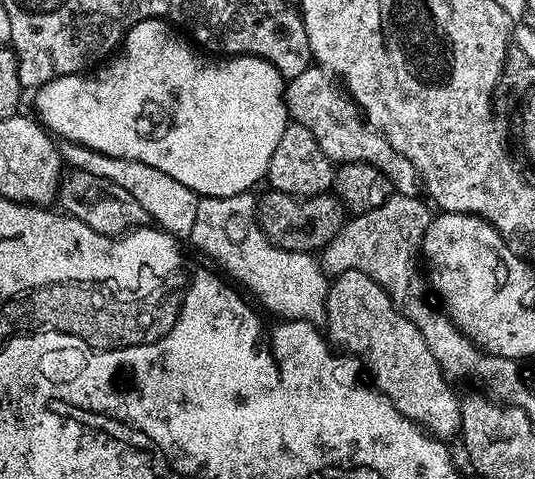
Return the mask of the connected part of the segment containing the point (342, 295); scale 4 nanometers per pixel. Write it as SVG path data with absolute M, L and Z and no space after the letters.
M351 268L329 283L326 332L333 345L341 344L346 351L368 359L371 383L406 418L441 438L459 433L461 397L452 393L449 377L440 369L434 354L430 354L430 346L426 346L418 326L396 309L390 294L370 274Z

